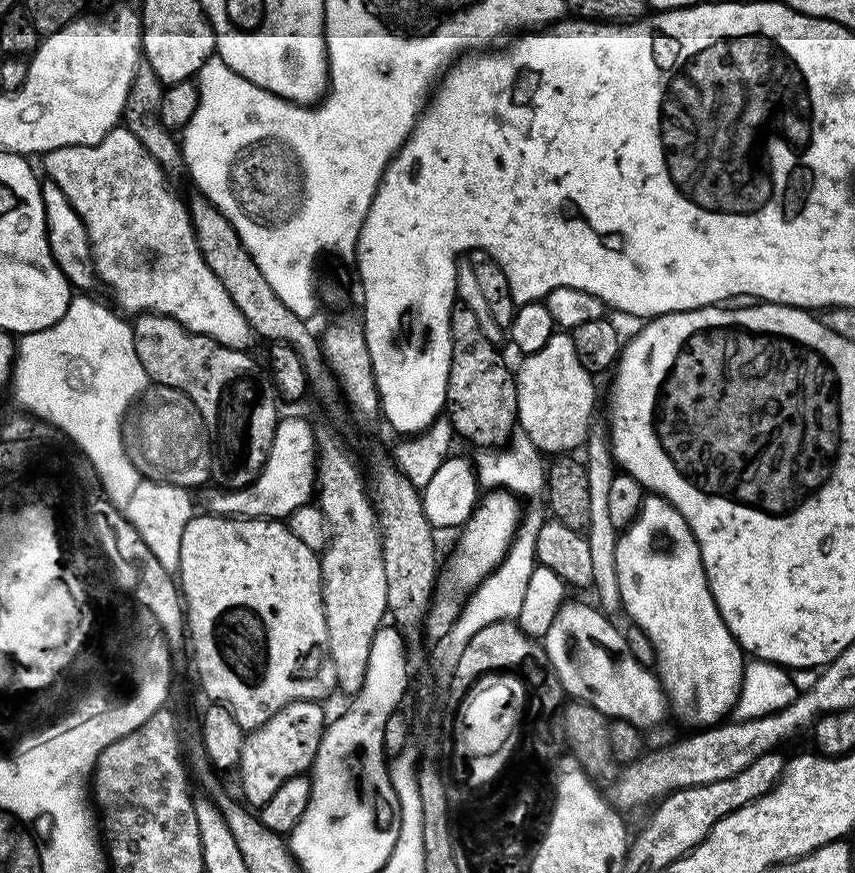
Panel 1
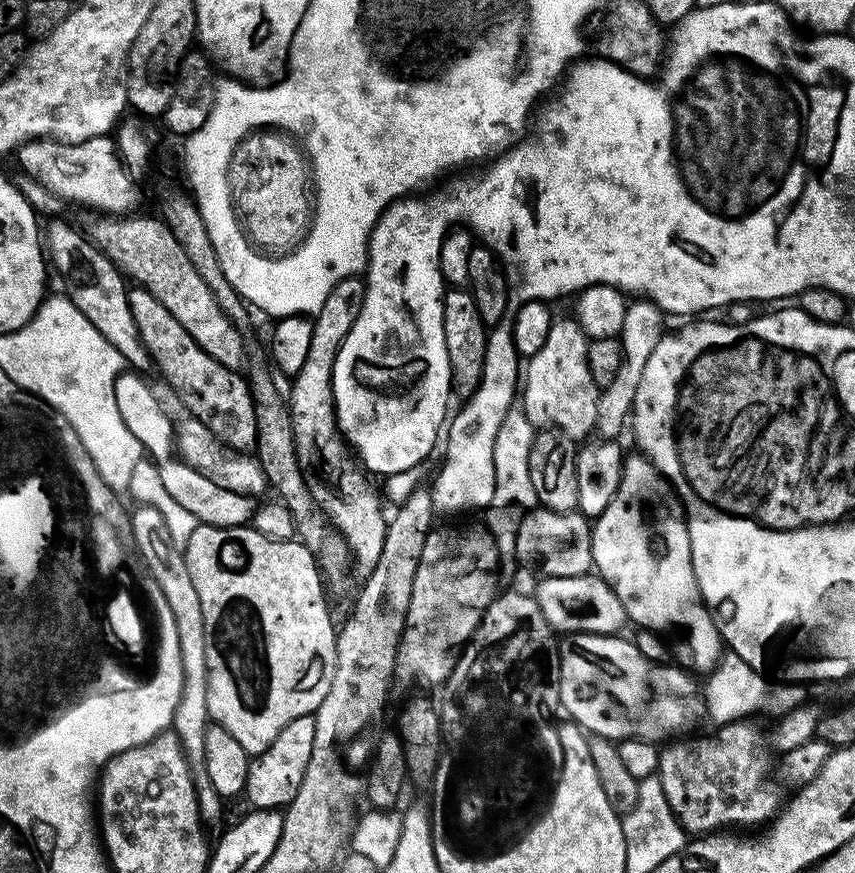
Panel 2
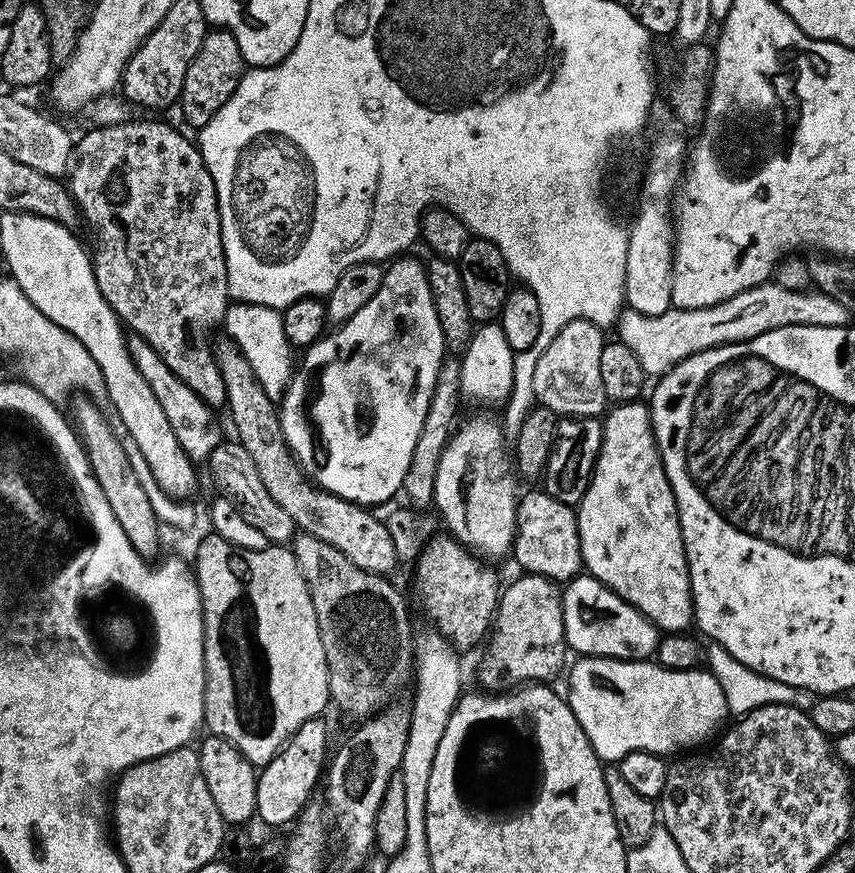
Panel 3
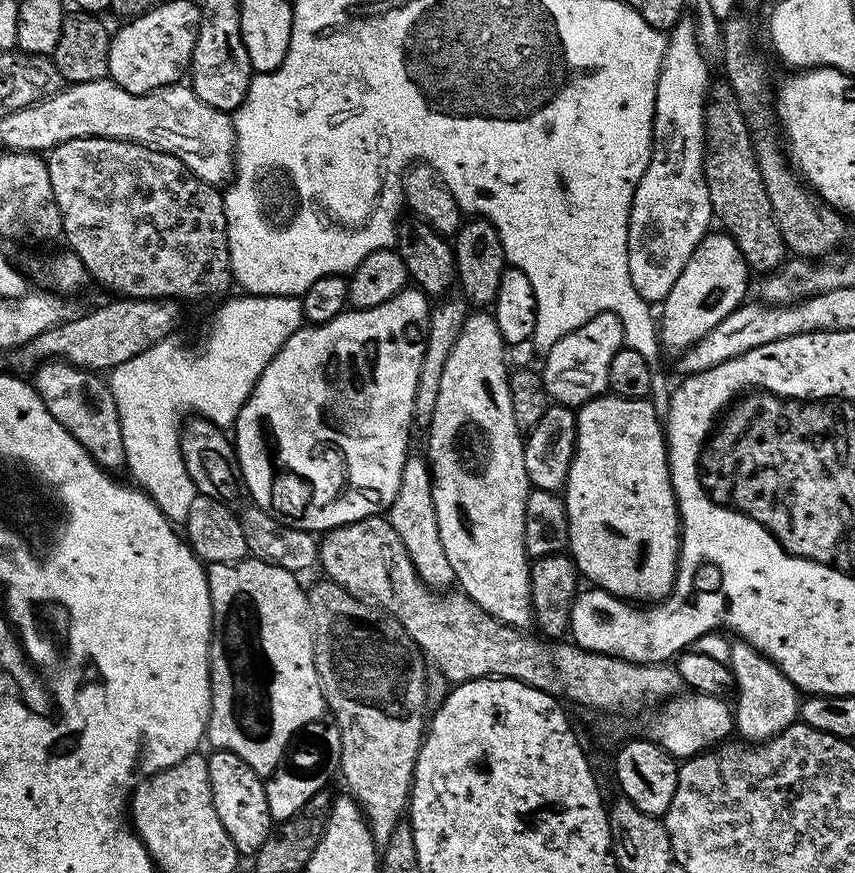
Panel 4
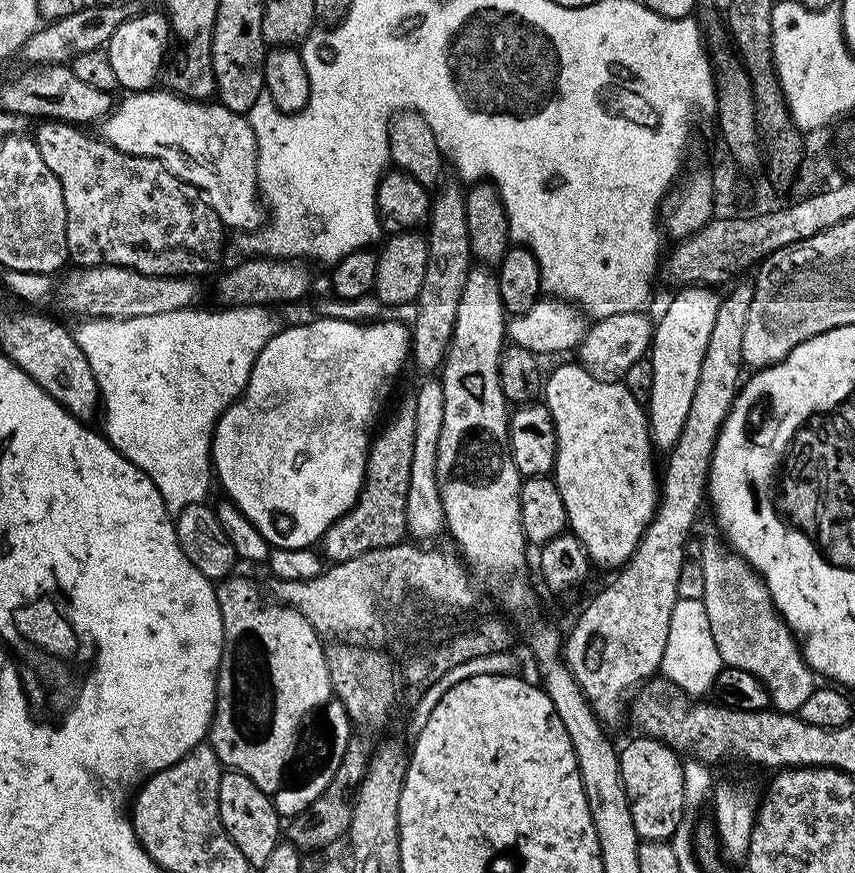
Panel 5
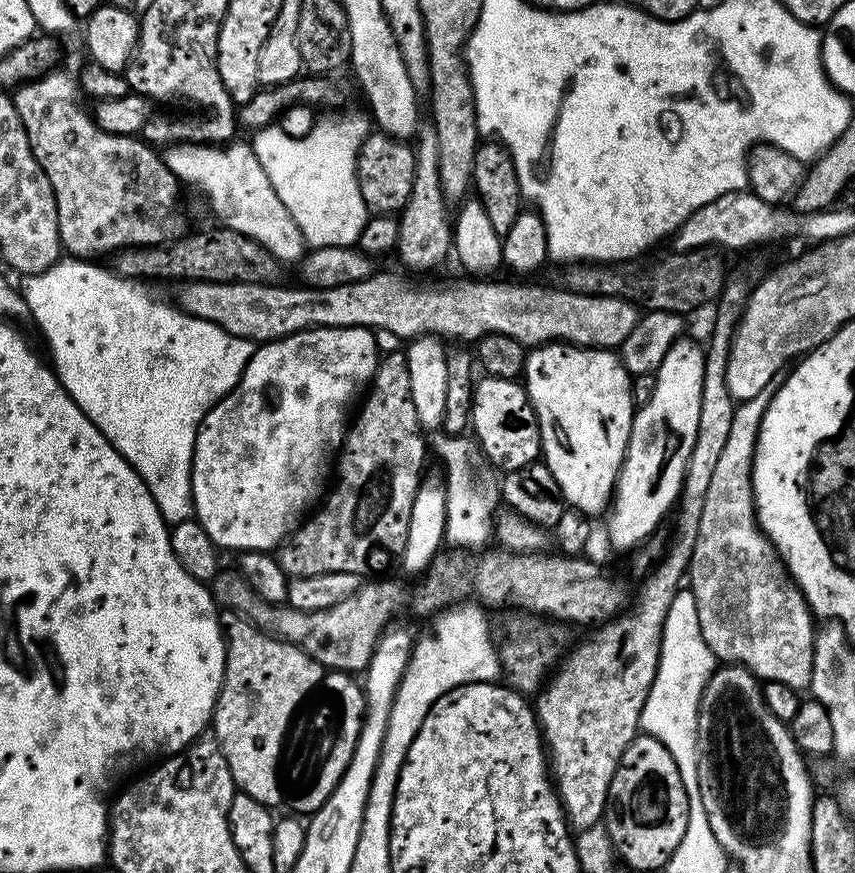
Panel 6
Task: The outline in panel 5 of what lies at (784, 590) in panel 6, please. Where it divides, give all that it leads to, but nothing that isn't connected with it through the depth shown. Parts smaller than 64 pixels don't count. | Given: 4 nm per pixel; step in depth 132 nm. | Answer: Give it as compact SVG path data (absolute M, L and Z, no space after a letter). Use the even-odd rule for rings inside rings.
M708 540L700 552L700 576L704 579L702 599L706 606L706 618L710 618L710 630L718 646L721 665L748 671L756 676L765 688L772 684L768 692L771 696L771 707L775 711L799 713L802 702L806 702L806 698L810 698L810 694L814 694L818 686L817 673L813 672L810 665L804 661L804 654L800 651L797 637L772 605L772 595L764 585L759 572L731 547L721 544Z

